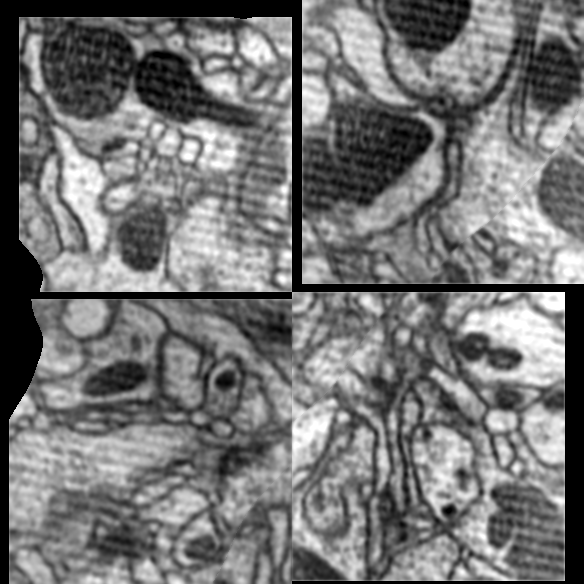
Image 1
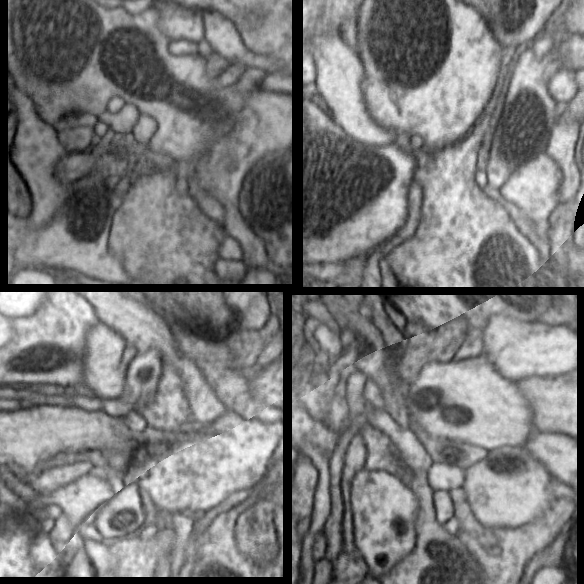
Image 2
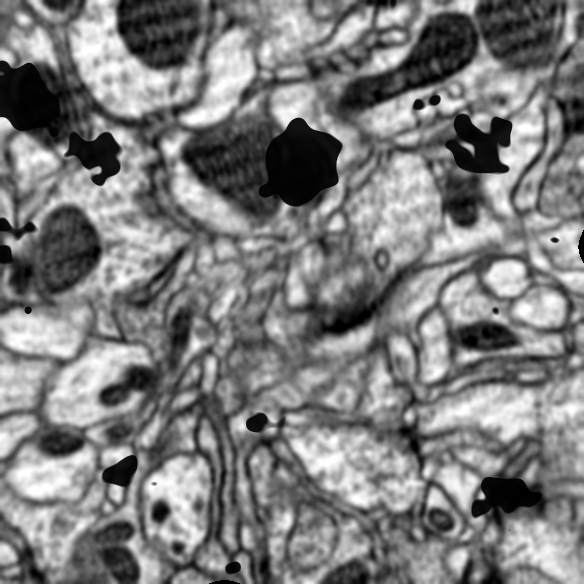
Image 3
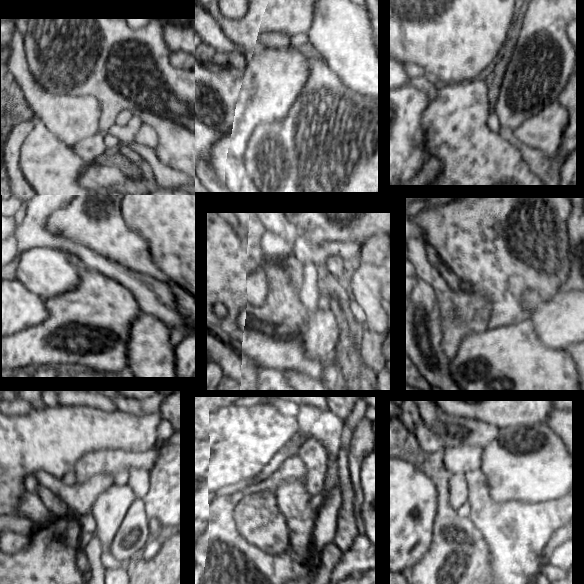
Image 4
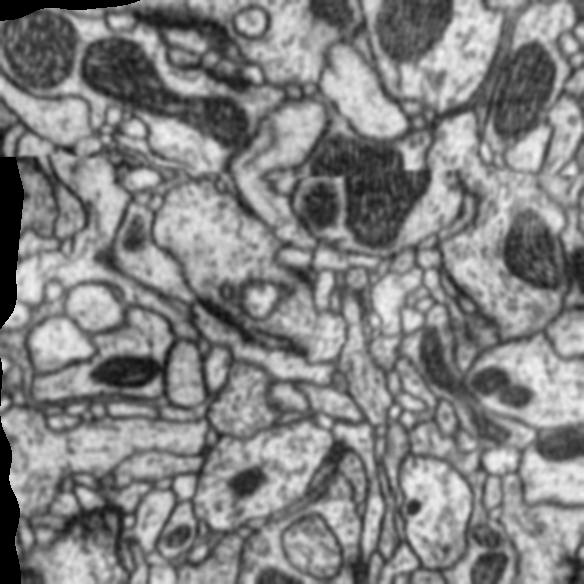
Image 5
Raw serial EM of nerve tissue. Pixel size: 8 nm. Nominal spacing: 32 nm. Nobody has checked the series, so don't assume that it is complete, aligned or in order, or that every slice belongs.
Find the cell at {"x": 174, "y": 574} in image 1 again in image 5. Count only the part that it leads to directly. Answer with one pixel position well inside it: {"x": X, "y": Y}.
{"x": 161, "y": 580}

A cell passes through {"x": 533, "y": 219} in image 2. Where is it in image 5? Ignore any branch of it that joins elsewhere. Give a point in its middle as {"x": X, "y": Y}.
{"x": 529, "y": 154}

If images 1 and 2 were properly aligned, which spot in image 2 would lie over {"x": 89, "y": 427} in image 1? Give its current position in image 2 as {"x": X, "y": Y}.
{"x": 4, "y": 403}

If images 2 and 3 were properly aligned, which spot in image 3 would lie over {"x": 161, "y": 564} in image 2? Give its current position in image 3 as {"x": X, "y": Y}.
{"x": 406, "y": 564}

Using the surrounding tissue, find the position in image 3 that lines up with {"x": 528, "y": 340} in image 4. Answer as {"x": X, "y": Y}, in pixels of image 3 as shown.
{"x": 87, "y": 354}

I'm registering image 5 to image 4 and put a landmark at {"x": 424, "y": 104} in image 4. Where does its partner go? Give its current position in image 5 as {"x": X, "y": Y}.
{"x": 425, "y": 145}

